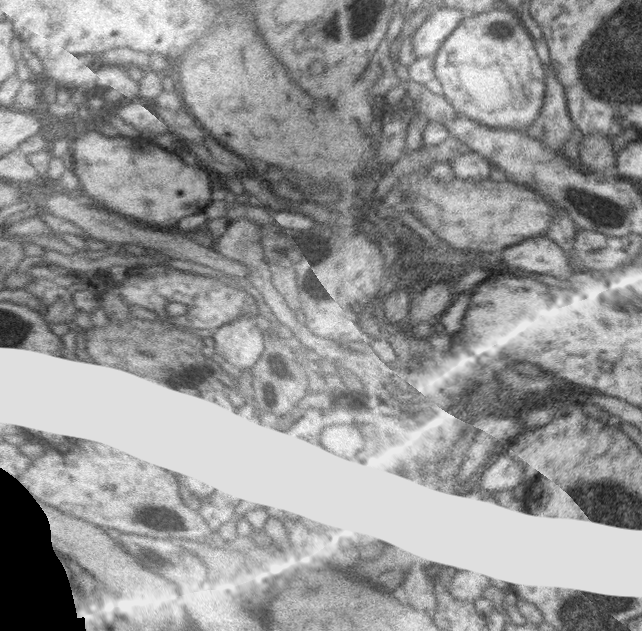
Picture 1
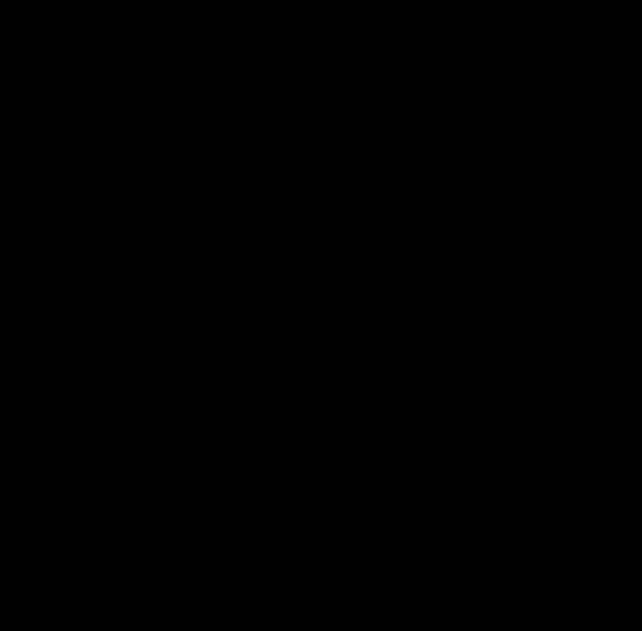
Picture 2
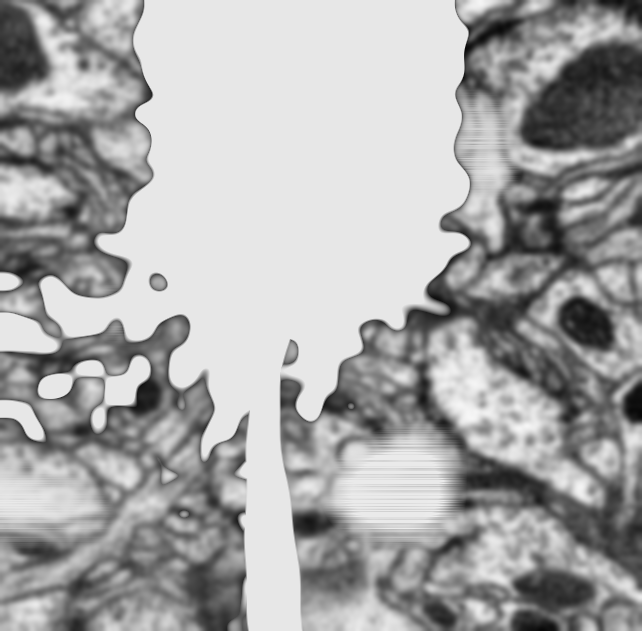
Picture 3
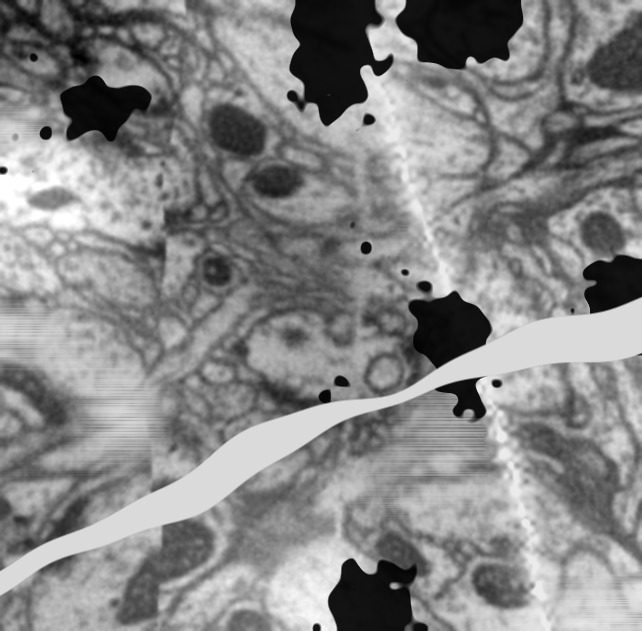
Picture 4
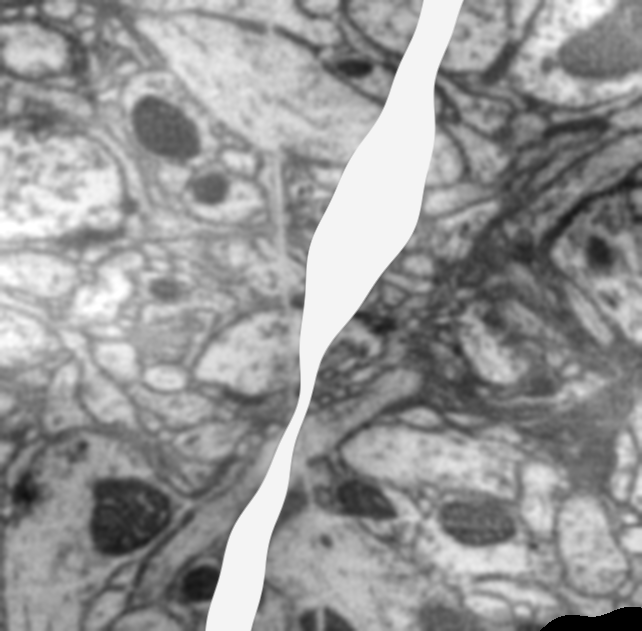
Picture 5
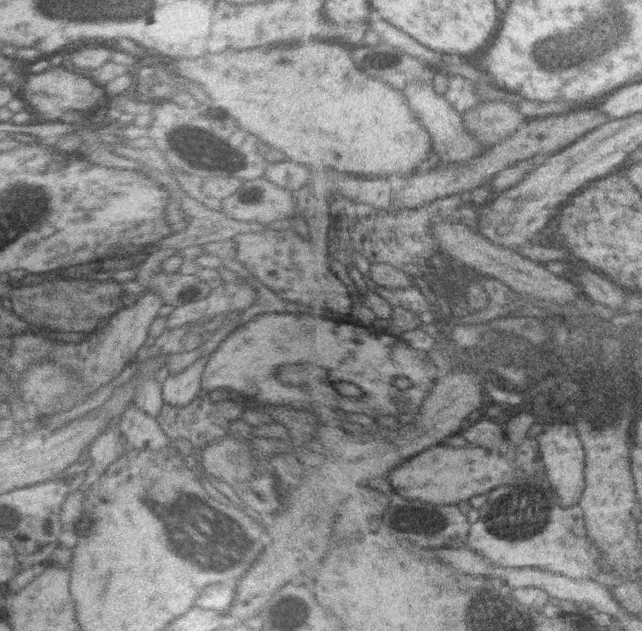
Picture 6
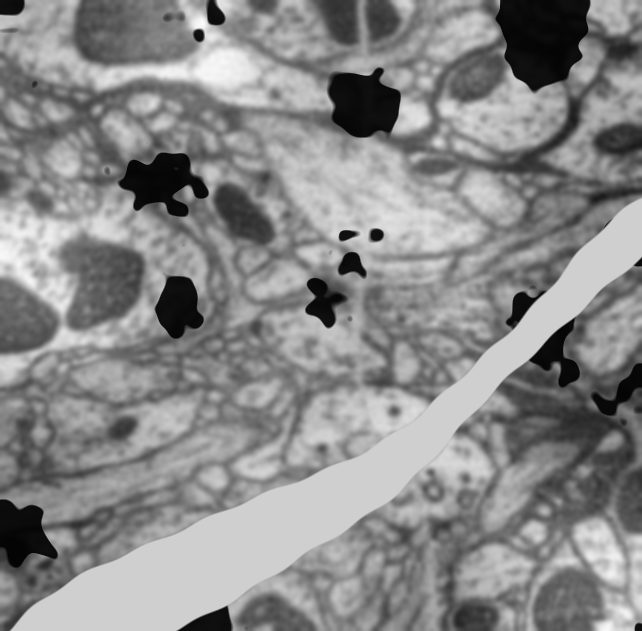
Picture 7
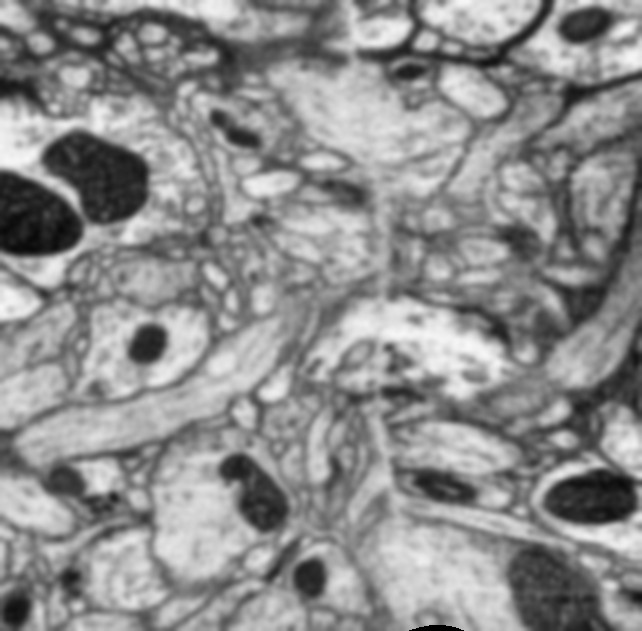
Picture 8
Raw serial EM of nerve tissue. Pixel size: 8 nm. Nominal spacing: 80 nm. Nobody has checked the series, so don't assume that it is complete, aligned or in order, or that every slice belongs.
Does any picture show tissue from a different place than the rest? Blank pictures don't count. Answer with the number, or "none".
none

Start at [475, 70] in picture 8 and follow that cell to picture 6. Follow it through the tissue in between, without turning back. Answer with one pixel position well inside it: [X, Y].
[448, 131]

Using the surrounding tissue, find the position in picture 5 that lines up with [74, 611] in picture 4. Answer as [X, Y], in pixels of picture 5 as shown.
[43, 561]

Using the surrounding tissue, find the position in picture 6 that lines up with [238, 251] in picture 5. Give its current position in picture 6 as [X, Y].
[275, 251]

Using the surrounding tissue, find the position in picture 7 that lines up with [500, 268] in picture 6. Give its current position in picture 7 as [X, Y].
[585, 385]

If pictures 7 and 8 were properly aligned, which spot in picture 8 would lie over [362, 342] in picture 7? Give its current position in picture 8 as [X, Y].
[390, 246]

